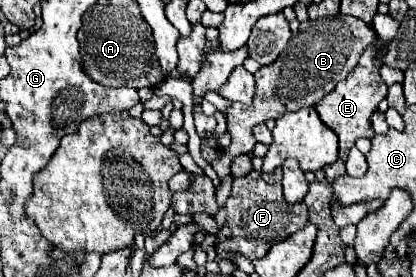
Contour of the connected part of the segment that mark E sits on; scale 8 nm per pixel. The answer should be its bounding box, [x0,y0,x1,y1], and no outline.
[315,36,389,180]

